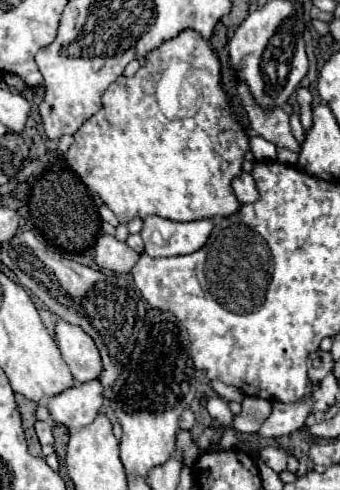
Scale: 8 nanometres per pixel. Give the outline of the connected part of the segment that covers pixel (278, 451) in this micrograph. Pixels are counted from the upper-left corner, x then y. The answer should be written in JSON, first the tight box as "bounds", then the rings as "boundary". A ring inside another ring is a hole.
{"bounds":[260,447,290,473],"boundary":[[[264,447],[260,449],[260,459],[272,467],[276,473],[286,469],[286,459],[290,455],[290,449],[282,449],[282,447]]]}

